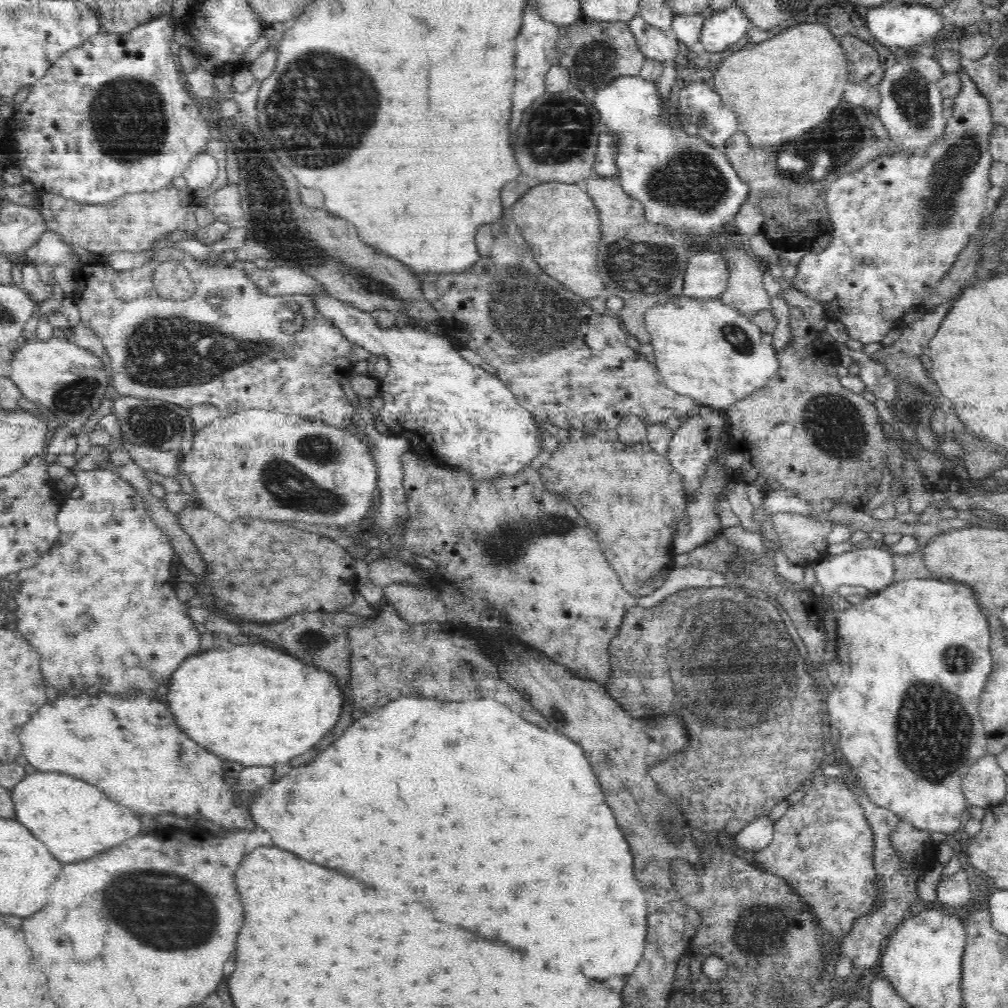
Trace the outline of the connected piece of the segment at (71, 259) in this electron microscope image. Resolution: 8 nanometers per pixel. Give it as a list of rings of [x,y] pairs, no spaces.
[[[49,229],[40,236],[40,240],[24,252],[31,265],[44,264],[50,267],[65,266],[76,270],[81,264],[79,256],[72,253],[72,247],[62,237]]]

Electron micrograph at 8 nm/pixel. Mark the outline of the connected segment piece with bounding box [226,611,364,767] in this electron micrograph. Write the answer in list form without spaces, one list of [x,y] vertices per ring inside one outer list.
[[[337,611],[334,613],[318,613],[318,612],[296,612],[284,620],[272,623],[257,623],[254,621],[240,621],[236,617],[226,618],[230,624],[234,624],[240,628],[241,633],[246,636],[254,636],[260,638],[264,642],[274,642],[280,650],[288,652],[296,660],[301,660],[314,668],[320,668],[324,672],[329,672],[337,682],[337,685],[343,690],[345,701],[342,705],[342,714],[338,722],[329,730],[328,734],[322,738],[322,742],[318,742],[314,747],[310,748],[310,752],[304,752],[300,756],[296,756],[292,760],[288,760],[290,766],[302,766],[308,764],[310,760],[314,760],[322,750],[328,748],[330,744],[334,744],[334,740],[338,740],[339,736],[345,732],[346,728],[355,721],[352,718],[354,712],[354,699],[350,696],[350,641],[348,640],[348,632],[350,628],[358,626],[363,616],[354,613],[344,613]]]

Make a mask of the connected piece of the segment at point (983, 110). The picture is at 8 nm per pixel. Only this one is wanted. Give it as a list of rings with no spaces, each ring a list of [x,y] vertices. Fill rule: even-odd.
[[[960,68],[958,76],[962,79],[962,90],[956,96],[953,104],[953,116],[948,120],[948,124],[944,129],[943,135],[934,141],[927,148],[925,153],[908,153],[902,149],[895,149],[894,152],[887,155],[885,153],[878,156],[874,160],[865,164],[862,168],[855,170],[847,175],[834,176],[826,191],[826,210],[829,219],[832,222],[833,232],[830,243],[822,252],[816,254],[806,254],[796,267],[796,275],[793,276],[793,287],[802,292],[804,296],[816,300],[818,304],[823,306],[825,316],[830,322],[842,322],[847,328],[850,338],[862,342],[862,344],[872,344],[872,342],[881,342],[884,336],[896,326],[903,325],[902,316],[906,316],[910,308],[915,305],[922,305],[923,300],[927,298],[929,292],[952,268],[958,259],[958,254],[966,248],[966,244],[970,242],[974,232],[978,230],[982,223],[982,218],[986,215],[986,199],[988,190],[993,186],[989,180],[989,168],[994,162],[989,151],[989,136],[993,131],[994,121],[992,121],[992,113],[990,113],[989,100],[978,92],[975,83]]]

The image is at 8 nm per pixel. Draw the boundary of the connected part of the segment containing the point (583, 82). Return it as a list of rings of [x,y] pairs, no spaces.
[[[584,15],[576,23],[560,26],[556,52],[555,62],[569,72],[572,86],[586,94],[588,100],[594,98],[598,88],[618,76],[639,76],[645,60],[628,24],[594,21]]]

